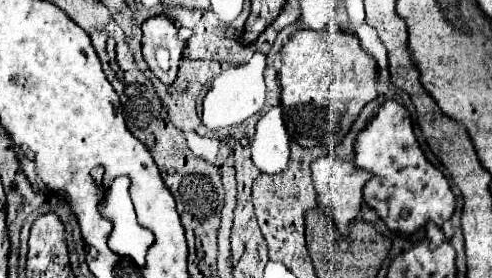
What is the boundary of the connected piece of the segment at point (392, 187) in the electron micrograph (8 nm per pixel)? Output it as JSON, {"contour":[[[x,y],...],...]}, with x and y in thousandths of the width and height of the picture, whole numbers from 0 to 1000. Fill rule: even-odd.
{"contour":[[[783,363],[754,442],[726,486],[722,594],[758,622],[758,644],[738,673],[738,709],[795,831],[839,838],[868,795],[900,817],[925,759],[925,709],[904,629],[864,572],[839,478],[835,414],[807,363]]]}

